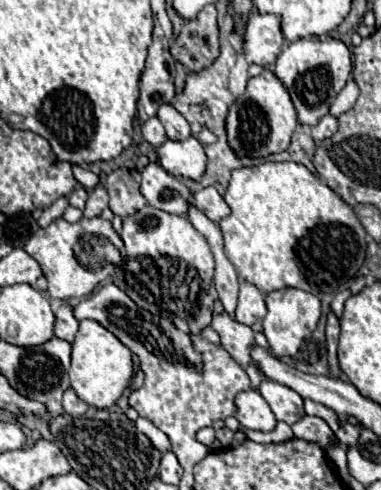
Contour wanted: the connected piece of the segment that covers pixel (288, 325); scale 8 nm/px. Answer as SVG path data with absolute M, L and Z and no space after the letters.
M278 289L266 295L266 307L268 307L268 313L262 325L264 325L264 335L270 343L270 351L276 357L284 357L284 355L294 357L302 341L316 329L316 323L322 315L320 299L300 289Z

